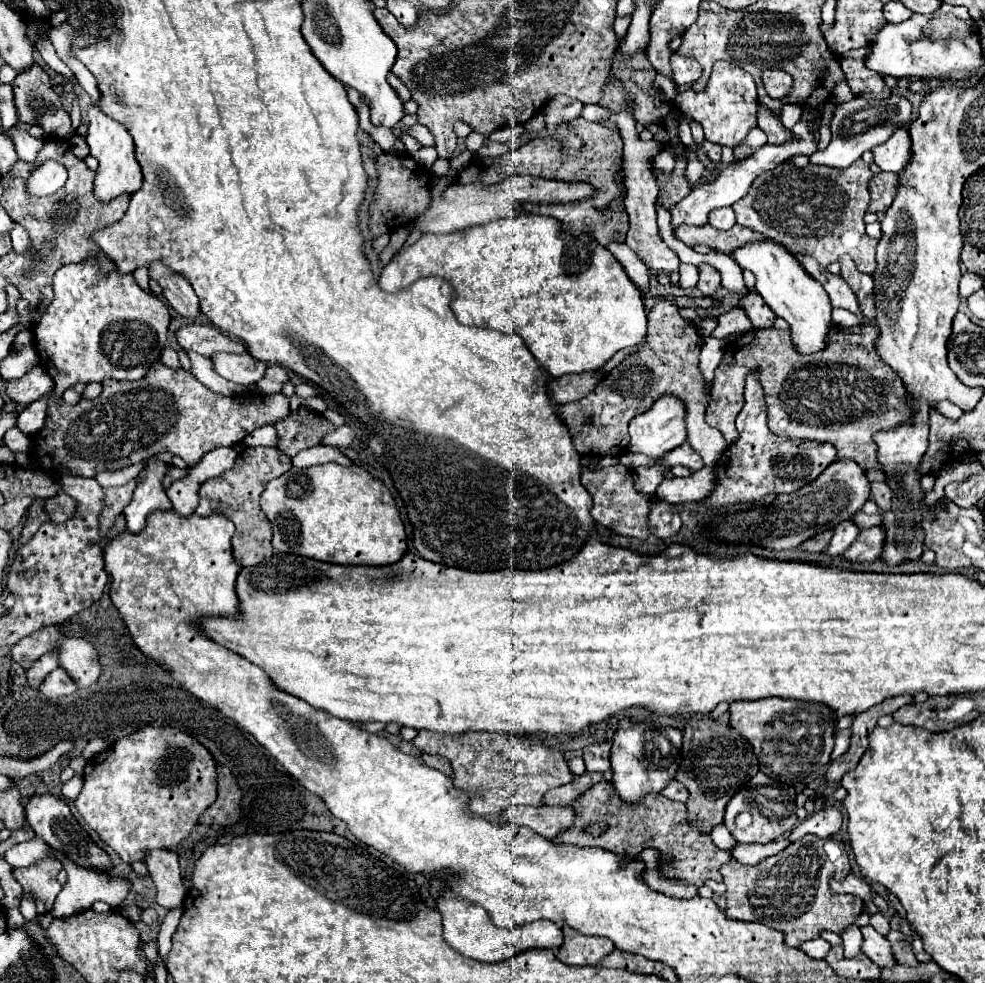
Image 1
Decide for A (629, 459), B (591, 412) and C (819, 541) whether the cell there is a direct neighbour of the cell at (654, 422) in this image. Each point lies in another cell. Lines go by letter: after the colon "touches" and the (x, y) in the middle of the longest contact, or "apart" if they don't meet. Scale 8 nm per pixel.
A: touches (642, 453)
B: touches (650, 408)
C: apart

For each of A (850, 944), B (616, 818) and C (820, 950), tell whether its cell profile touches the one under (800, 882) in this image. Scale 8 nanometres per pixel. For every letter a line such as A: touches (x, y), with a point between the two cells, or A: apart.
A: touches (846, 927)
B: touches (720, 868)
C: touches (808, 940)

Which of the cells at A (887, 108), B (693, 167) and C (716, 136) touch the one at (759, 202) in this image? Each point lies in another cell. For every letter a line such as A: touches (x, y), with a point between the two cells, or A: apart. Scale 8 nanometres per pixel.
A: touches (834, 167)
B: apart
C: apart

